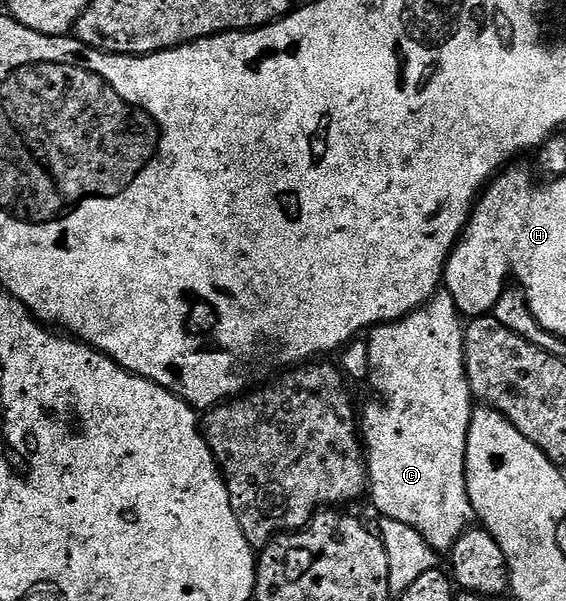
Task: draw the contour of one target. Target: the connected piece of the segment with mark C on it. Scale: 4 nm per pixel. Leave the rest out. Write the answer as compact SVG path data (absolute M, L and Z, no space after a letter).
M439 290L428 302L419 309L412 311L406 317L395 319L392 323L379 324L367 332L366 340L369 347L369 373L367 382L372 382L372 391L375 394L384 393L388 399L388 407L372 407L368 413L368 438L363 440L364 454L368 465L368 481L370 484L370 499L381 512L383 518L402 521L402 525L410 525L410 529L418 529L431 547L438 553L451 552L452 547L462 537L464 532L473 526L474 516L470 497L466 493L466 473L464 472L464 458L466 457L466 437L470 429L470 421L474 410L472 390L468 384L468 374L464 368L464 328L460 310L454 305L454 297L446 290Z

